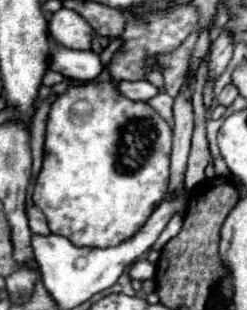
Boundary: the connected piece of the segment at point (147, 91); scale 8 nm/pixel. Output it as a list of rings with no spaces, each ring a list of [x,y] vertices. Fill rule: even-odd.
[[[120,81],[118,91],[132,101],[150,101],[154,95],[160,93],[160,89],[156,89],[150,81]]]

